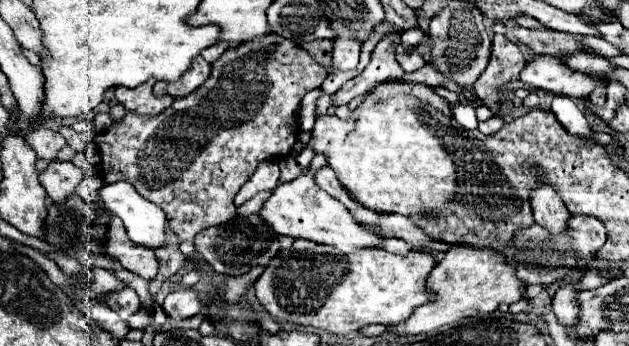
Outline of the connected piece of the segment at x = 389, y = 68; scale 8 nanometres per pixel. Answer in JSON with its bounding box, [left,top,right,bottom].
[333,29,405,105]

